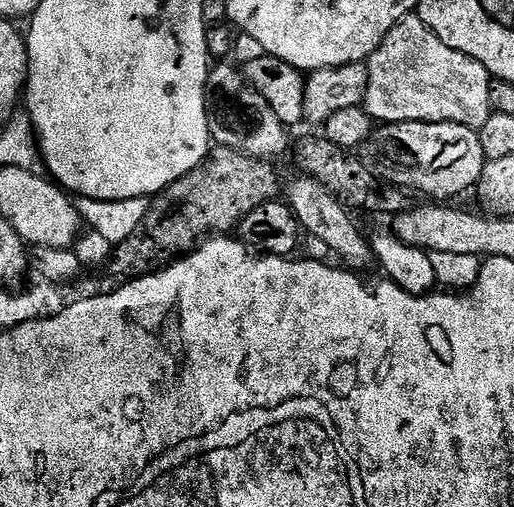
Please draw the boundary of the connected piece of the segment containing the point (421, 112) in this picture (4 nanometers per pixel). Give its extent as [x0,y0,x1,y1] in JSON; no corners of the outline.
[364,16,492,128]

